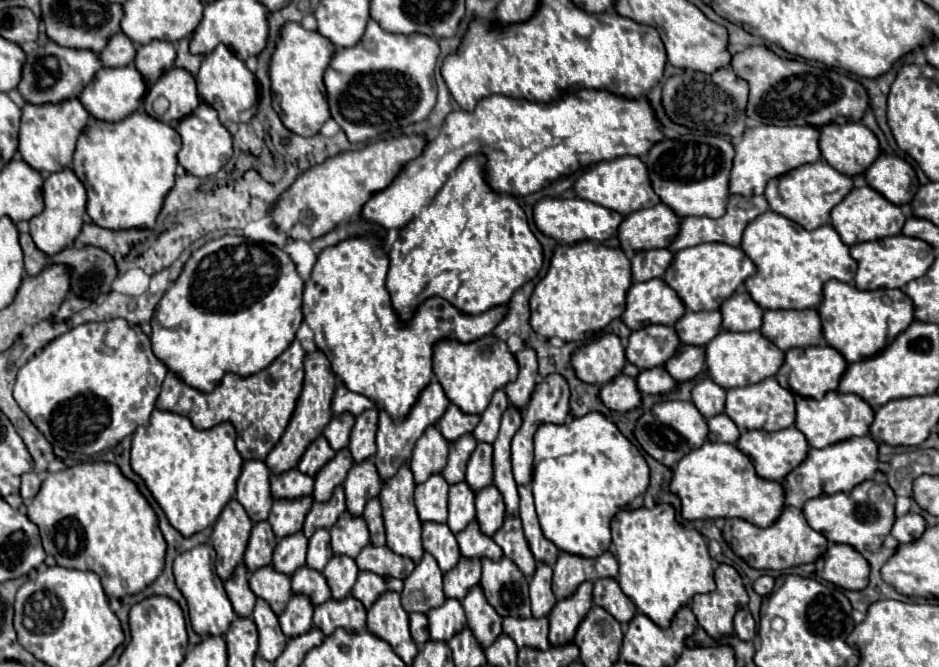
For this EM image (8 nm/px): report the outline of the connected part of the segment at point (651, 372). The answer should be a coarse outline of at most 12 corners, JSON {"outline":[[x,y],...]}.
{"outline":[[663,367],[635,377],[643,395],[665,395],[675,381]]}

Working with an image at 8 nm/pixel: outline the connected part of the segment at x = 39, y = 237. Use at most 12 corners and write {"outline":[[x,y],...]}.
{"outline":[[71,169],[45,179],[43,213],[29,221],[45,255],[71,247],[87,209]]}

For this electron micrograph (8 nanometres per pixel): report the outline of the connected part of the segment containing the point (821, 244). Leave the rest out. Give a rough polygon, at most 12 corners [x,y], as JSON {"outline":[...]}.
{"outline":[[775,211],[745,227],[761,309],[813,309],[823,281],[851,283],[831,225],[805,231]]}

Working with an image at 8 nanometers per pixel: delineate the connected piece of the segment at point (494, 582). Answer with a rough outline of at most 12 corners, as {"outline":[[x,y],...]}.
{"outline":[[483,559],[481,589],[501,617],[531,617],[529,579]]}

